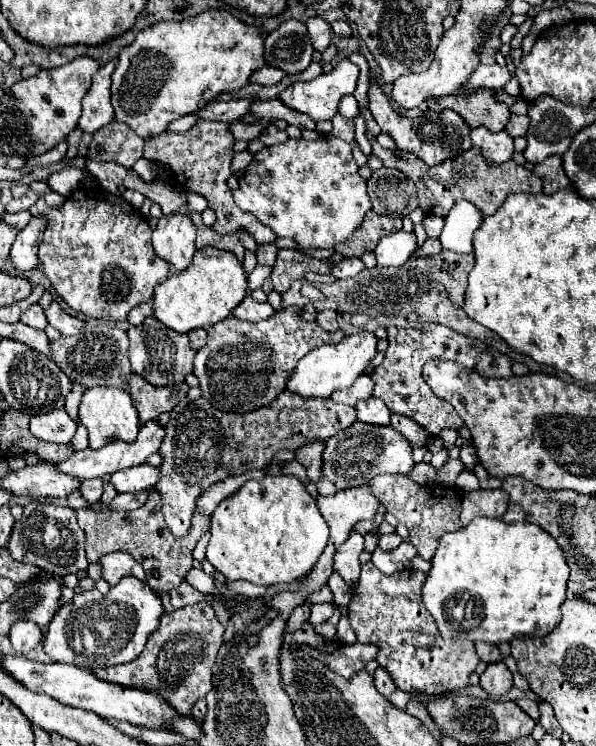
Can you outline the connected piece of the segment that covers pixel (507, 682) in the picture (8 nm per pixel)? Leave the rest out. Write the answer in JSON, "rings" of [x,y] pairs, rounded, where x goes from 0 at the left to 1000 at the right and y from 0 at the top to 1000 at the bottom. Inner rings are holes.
{"rings":[[[827,887],[807,903],[807,922],[820,933],[847,933],[861,922],[861,903],[844,887]]]}

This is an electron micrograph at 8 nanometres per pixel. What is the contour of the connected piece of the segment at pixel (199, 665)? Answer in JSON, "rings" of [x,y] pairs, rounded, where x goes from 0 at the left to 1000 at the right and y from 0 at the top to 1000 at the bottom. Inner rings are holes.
{"rings":[[[320,810],[284,823],[277,820],[267,842],[250,853],[243,871],[223,887],[186,895],[159,895],[156,903],[190,917],[267,928],[273,936],[287,938],[297,954],[317,957],[324,944],[334,936],[344,936],[354,925],[354,893],[367,866],[374,863],[374,847],[378,839],[364,831],[354,810]]]}

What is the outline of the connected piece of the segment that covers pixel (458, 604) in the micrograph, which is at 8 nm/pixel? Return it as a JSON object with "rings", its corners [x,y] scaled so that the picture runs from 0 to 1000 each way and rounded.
{"rings":[[[797,694],[787,705],[767,713],[750,713],[737,724],[723,756],[706,799],[743,855],[784,855],[794,861],[810,858],[837,863],[867,853],[914,853],[941,831],[938,812],[948,807],[955,761],[935,724],[904,708],[904,702],[851,702],[837,694]]]}

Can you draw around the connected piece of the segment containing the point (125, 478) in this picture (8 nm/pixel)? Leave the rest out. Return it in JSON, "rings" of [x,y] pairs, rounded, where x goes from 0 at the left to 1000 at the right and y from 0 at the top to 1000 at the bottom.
{"rings":[[[237,622],[237,625],[223,625],[213,627],[206,633],[193,633],[186,638],[190,651],[196,654],[196,660],[240,660],[247,654],[257,654],[267,646],[267,627],[253,625],[253,622]]]}

